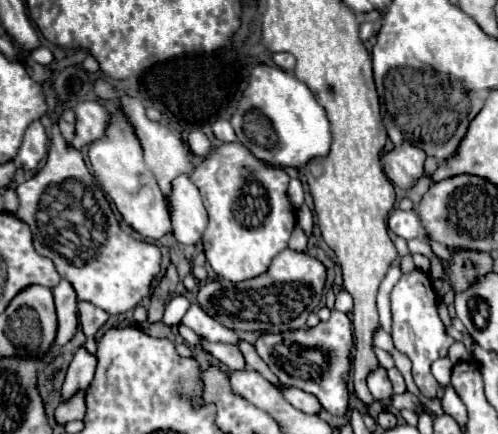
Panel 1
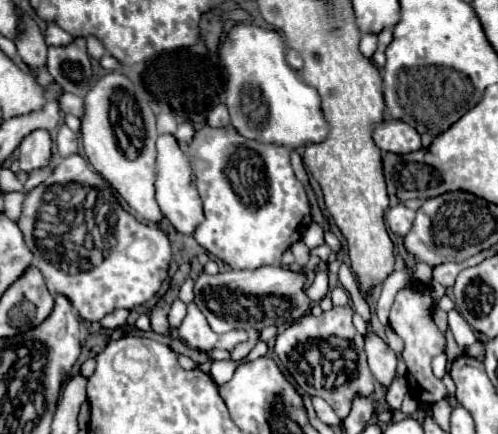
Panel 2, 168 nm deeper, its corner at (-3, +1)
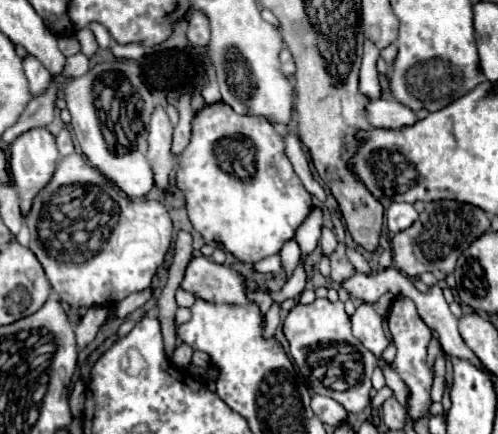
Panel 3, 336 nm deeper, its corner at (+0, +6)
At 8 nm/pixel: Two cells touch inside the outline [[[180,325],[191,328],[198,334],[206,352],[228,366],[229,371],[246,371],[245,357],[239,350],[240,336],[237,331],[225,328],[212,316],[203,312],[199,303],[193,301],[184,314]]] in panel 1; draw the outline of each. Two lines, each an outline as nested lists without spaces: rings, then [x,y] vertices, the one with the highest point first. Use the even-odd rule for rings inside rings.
[[[193,301],[190,308],[184,314],[180,325],[191,328],[194,333],[198,334],[200,339],[208,340],[211,343],[238,345],[241,339],[237,331],[225,328],[225,326],[213,319],[212,316],[205,314],[199,303],[195,301]]]
[[[201,339],[201,344],[206,352],[216,357],[228,366],[229,371],[246,371],[245,357],[239,350],[239,345],[230,345],[223,343],[211,343],[208,340]]]

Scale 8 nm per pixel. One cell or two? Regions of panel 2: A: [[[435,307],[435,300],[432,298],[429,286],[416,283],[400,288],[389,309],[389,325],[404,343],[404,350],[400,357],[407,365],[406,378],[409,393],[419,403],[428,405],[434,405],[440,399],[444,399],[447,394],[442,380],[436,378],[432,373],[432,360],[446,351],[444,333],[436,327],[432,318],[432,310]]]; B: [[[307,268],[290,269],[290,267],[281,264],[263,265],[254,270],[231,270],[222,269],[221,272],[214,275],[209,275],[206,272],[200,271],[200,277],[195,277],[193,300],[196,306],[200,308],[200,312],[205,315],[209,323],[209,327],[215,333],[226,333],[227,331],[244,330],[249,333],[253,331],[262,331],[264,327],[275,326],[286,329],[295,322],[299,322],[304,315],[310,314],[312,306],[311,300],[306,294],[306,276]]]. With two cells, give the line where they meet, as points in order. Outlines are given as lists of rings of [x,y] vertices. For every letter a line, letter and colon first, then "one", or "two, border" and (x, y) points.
A: one
B: one

